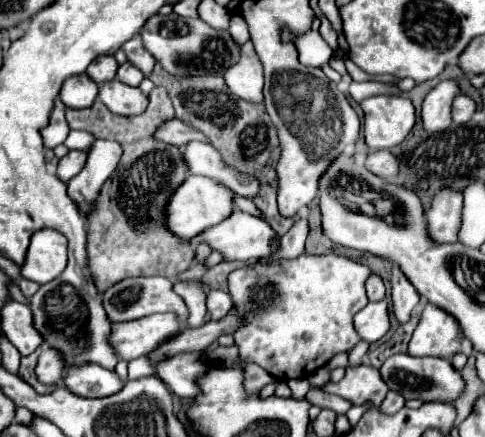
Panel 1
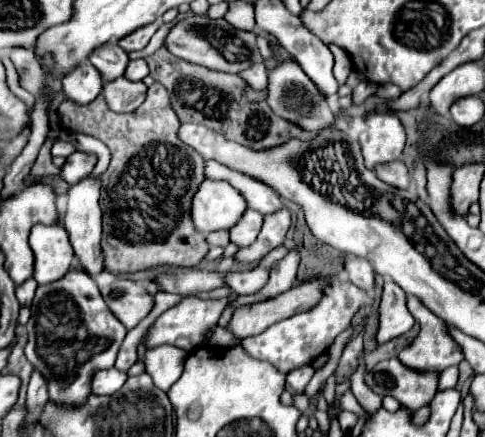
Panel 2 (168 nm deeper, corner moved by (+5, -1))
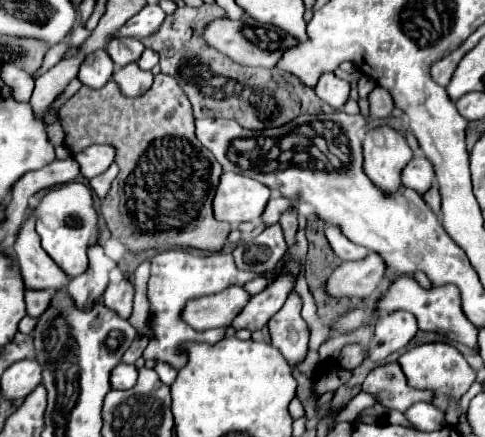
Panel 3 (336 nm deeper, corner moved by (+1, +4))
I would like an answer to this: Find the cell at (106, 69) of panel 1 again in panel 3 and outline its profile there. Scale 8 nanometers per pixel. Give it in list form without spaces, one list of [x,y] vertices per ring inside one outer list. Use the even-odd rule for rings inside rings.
[[[111,38],[111,42],[107,42],[107,54],[113,60],[115,68],[123,68],[131,62],[137,62],[141,52],[145,50],[145,46],[135,40],[135,38]]]

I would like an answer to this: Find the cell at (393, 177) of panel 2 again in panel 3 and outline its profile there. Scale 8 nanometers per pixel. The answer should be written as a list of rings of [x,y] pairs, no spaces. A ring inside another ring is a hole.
[[[421,154],[421,156],[415,156],[405,168],[403,168],[403,186],[407,188],[413,188],[413,190],[419,190],[419,194],[425,194],[429,190],[429,186],[433,184],[433,178],[435,178],[435,172],[433,172],[433,166],[431,162]]]

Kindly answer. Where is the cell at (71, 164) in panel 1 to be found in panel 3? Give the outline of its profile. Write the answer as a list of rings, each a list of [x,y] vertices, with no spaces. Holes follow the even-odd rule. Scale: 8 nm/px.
[[[89,146],[89,148],[81,150],[79,154],[75,154],[73,158],[79,162],[81,174],[87,180],[91,180],[109,168],[109,164],[115,160],[115,148],[111,148],[111,146]]]

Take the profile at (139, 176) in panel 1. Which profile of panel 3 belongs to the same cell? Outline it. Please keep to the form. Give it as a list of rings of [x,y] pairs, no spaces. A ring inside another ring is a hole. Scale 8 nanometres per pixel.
[[[157,74],[153,86],[137,98],[125,98],[119,92],[119,86],[111,80],[99,90],[81,86],[81,90],[61,106],[59,120],[65,132],[65,146],[73,154],[91,144],[115,146],[119,174],[111,184],[107,198],[103,198],[101,202],[101,214],[109,230],[125,244],[129,252],[175,246],[221,252],[221,248],[225,246],[225,238],[231,230],[227,222],[217,222],[211,212],[211,200],[215,196],[215,188],[221,176],[221,164],[195,138],[191,104],[175,78],[167,74]]]

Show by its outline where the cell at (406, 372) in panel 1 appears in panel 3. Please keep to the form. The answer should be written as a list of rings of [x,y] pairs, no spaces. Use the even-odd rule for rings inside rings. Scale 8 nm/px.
[[[399,362],[379,364],[367,374],[361,388],[375,394],[383,406],[397,408],[401,412],[415,402],[431,402],[431,390],[415,390],[409,386]]]

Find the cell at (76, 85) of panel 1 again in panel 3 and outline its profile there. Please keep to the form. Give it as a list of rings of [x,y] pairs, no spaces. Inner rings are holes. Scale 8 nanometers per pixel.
[[[97,50],[93,54],[89,54],[83,64],[79,66],[79,74],[77,78],[81,80],[83,86],[91,86],[91,88],[101,88],[109,82],[113,74],[113,62],[107,56],[105,50]]]

